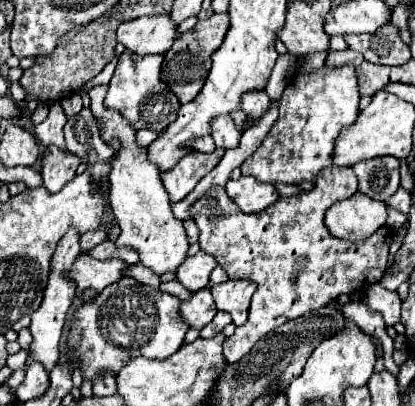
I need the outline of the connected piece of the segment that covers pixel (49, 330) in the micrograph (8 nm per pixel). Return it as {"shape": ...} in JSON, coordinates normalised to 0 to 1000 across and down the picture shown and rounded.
{"shape":[[[169,562],[154,576],[154,586],[145,591],[145,601],[120,640],[120,675],[116,675],[116,704],[106,714],[106,739],[101,739],[96,759],[77,773],[77,798],[72,798],[77,847],[72,847],[67,882],[92,887],[111,916],[120,916],[140,897],[140,882],[145,882],[145,828],[149,828],[159,768],[183,724],[183,700],[173,700],[173,690],[164,690],[164,670],[169,670],[169,650],[183,640],[183,631],[193,621],[198,621],[198,611],[188,601],[188,571],[178,562]]]}

